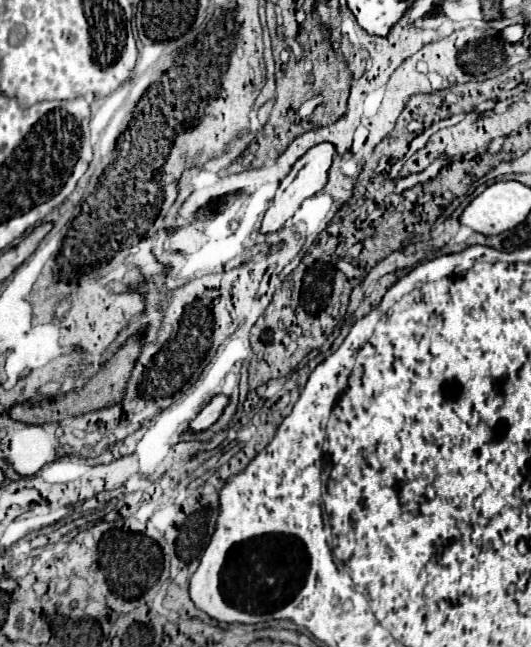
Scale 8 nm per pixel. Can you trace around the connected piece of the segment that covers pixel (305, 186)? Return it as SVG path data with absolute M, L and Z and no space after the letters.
M317 144L315 148L307 150L297 162L295 166L291 168L291 172L283 178L283 182L279 184L279 190L271 202L271 206L267 208L265 212L265 218L263 218L263 224L261 224L261 234L271 234L271 232L277 232L283 228L283 224L297 212L297 208L301 206L301 202L309 196L313 196L315 192L319 192L325 184L327 184L327 170L331 166L331 160L333 160L333 154L335 154L335 146L333 144Z

